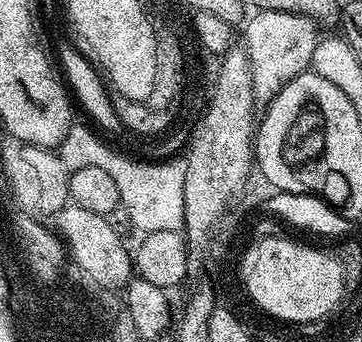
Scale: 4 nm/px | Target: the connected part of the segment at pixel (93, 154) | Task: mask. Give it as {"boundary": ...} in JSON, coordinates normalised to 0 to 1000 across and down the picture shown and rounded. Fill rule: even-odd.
{"boundary":[[[215,363],[196,365],[155,447],[177,491],[191,500],[215,485],[287,491],[287,503],[320,526],[320,550],[331,550],[334,602],[354,620],[359,658],[373,675],[417,684],[506,670],[511,471],[497,468],[475,485],[459,485],[442,468],[367,474],[365,465],[323,450],[309,430],[290,427],[243,371]]]}

